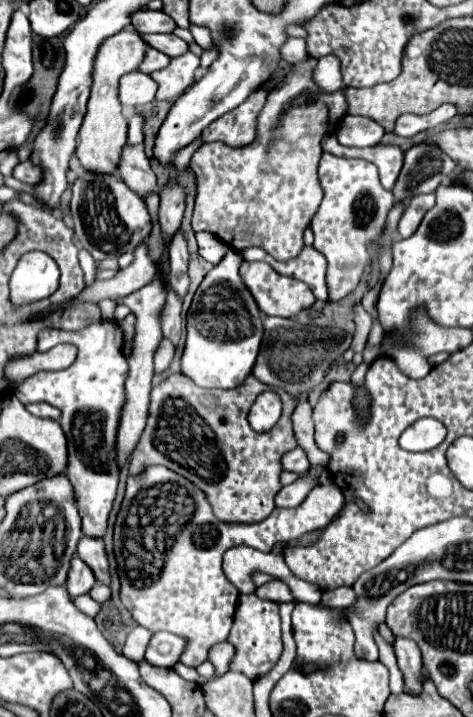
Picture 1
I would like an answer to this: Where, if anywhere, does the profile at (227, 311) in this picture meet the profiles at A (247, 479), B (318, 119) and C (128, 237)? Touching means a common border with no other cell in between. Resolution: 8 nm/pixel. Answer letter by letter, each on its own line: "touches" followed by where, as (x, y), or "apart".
A: touches (211, 388)
B: touches (235, 248)
C: apart

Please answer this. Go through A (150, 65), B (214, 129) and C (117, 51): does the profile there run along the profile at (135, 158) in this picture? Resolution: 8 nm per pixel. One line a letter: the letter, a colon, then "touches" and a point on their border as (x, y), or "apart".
A: apart
B: apart
C: touches (120, 157)

